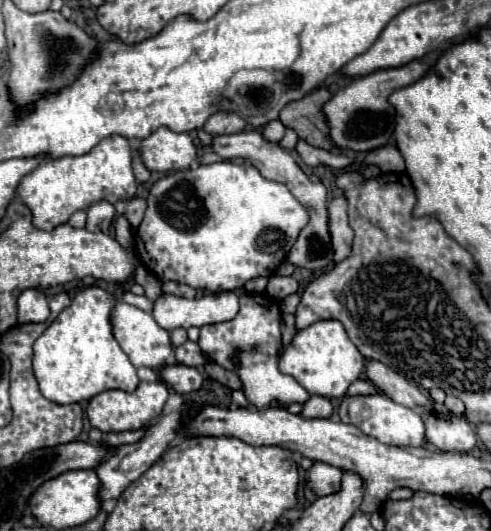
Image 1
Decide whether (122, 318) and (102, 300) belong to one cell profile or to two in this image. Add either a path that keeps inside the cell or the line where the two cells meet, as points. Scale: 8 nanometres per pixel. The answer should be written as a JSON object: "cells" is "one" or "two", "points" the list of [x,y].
{"cells":"two","points":[[119,299],[111,315],[115,339],[117,339],[117,343],[119,343],[121,349],[129,357],[129,361],[140,370]]}

